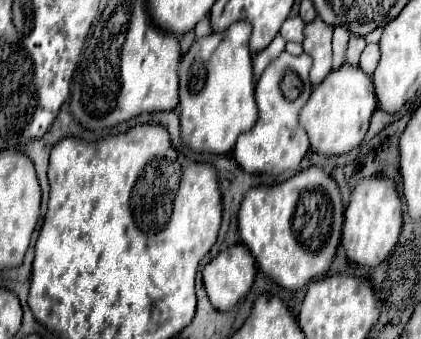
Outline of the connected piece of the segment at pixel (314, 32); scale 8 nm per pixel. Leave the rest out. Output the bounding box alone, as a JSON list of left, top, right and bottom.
[303,17,333,85]

